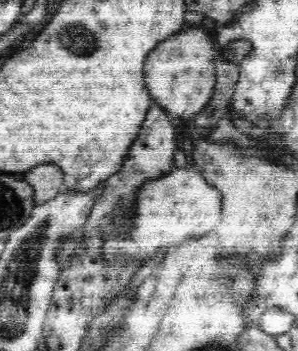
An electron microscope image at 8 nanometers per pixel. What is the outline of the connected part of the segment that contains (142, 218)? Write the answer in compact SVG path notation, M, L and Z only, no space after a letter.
M174 167L166 176L158 181L152 181L140 193L140 207L138 207L137 225L133 234L124 239L108 239L106 256L120 258L126 254L128 258L153 258L154 249L169 249L168 245L178 245L186 239L198 239L210 233L220 221L222 207L222 193L206 183L200 171L192 167Z

